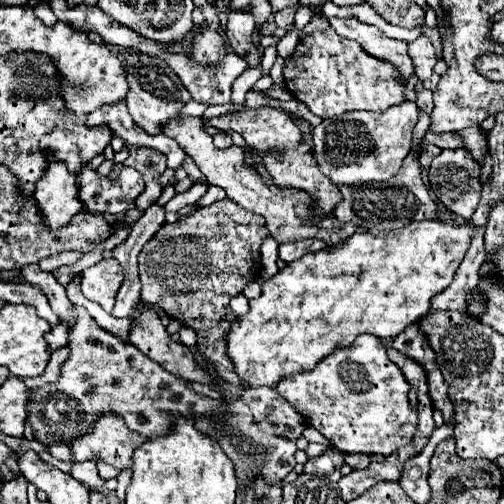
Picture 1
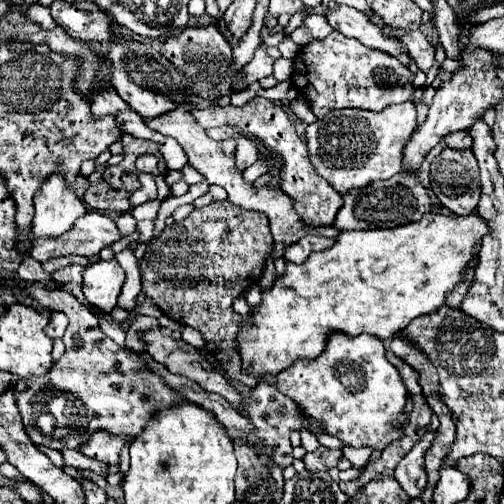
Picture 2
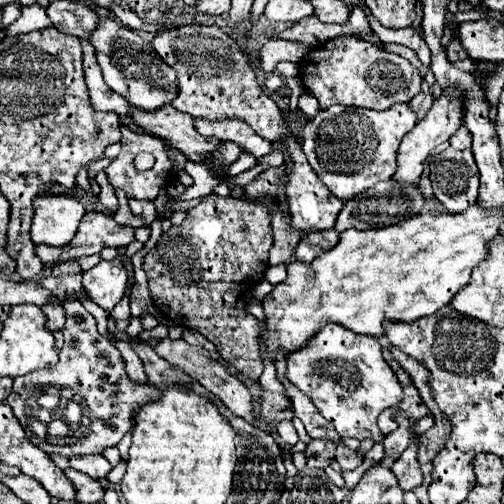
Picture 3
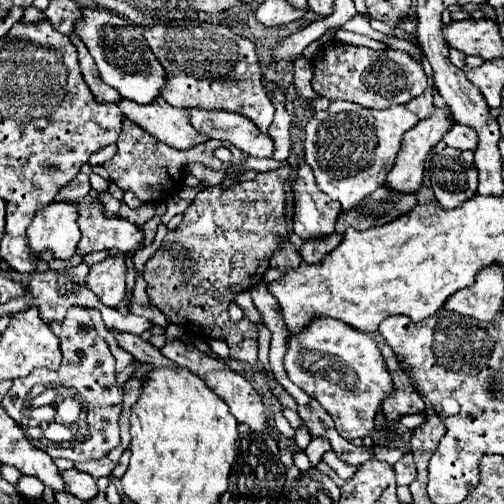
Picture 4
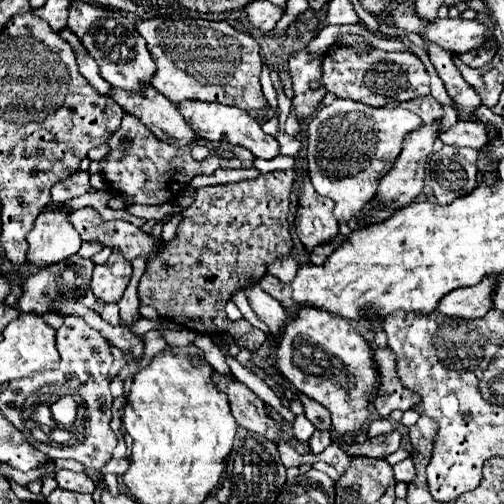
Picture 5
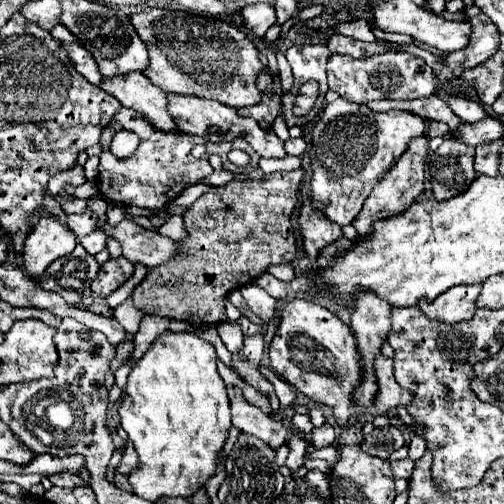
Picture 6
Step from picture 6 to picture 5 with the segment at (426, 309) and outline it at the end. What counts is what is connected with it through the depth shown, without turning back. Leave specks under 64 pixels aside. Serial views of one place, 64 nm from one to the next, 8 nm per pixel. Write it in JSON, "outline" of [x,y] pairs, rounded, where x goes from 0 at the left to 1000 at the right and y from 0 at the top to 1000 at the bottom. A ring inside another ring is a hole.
{"outline":[[[968,548],[968,556],[952,556],[952,563],[937,571],[913,571],[893,579],[873,595],[869,619],[885,627],[909,631],[952,631],[976,615],[976,571],[984,571],[988,548]]]}

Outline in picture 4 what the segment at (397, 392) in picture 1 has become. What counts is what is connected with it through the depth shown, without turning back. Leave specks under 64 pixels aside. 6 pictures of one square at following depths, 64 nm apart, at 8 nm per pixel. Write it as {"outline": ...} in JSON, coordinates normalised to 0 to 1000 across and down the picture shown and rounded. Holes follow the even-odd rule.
{"outline":[[[635,631],[615,639],[591,667],[579,667],[567,679],[567,706],[563,706],[563,730],[571,738],[571,750],[599,770],[615,790],[623,790],[667,837],[667,853],[679,869],[726,869],[746,857],[742,825],[754,813],[762,790],[770,790],[782,774],[778,750],[770,742],[770,730],[762,722],[762,710],[750,694],[750,683],[722,659],[694,651],[690,643],[659,631]]]}

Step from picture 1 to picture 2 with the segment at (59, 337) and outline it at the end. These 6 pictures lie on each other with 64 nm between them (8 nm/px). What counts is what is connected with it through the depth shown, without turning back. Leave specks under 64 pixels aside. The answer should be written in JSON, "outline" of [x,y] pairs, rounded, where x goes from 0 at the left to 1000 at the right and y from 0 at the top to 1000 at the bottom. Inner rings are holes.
{"outline":[[[103,619],[99,643],[91,647],[95,671],[103,671],[103,675],[123,671],[123,667],[127,667],[127,655],[131,655],[131,643],[135,643],[135,631],[131,631],[123,619]]]}

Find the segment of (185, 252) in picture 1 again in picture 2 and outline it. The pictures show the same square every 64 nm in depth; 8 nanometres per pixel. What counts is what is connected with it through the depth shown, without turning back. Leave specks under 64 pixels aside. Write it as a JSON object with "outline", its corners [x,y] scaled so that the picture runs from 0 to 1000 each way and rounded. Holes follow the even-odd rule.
{"outline":[[[440,397],[389,413],[361,440],[329,448],[298,480],[278,524],[282,579],[290,591],[306,595],[345,639],[389,651],[409,675],[409,694],[444,726],[448,746],[496,770],[504,770],[512,750],[480,738],[464,675],[476,639],[488,631],[460,615],[460,595],[512,563],[536,488],[540,468],[524,425]]]}

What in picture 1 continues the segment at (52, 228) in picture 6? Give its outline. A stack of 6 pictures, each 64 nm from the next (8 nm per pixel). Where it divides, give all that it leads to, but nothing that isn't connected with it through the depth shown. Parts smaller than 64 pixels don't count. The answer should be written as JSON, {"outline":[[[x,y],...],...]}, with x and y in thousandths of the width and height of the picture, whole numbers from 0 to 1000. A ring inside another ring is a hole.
{"outline":[[[95,321],[95,341],[87,341],[87,353],[71,361],[67,385],[99,452],[131,448],[143,429],[167,417],[155,397],[151,361],[151,345],[135,341],[131,325],[119,321]]]}

